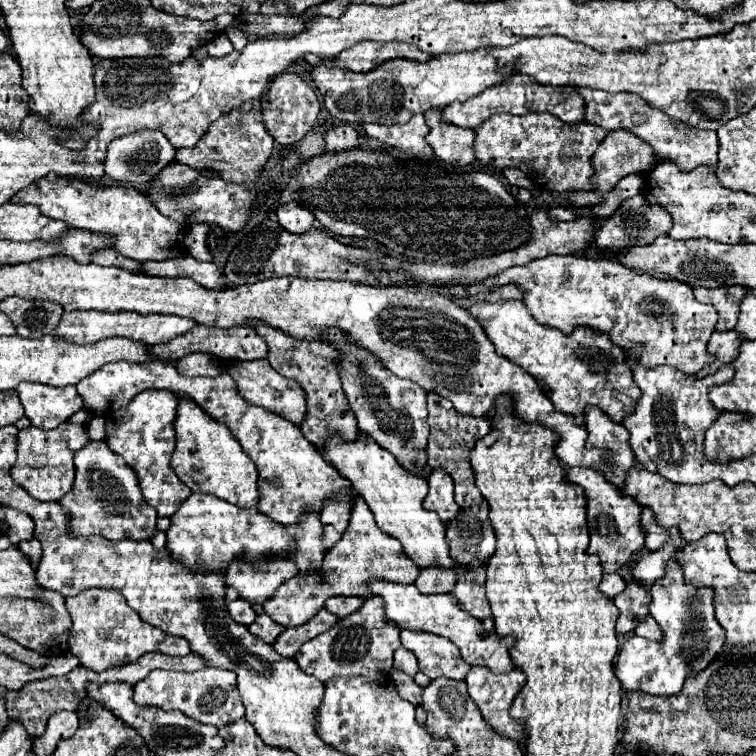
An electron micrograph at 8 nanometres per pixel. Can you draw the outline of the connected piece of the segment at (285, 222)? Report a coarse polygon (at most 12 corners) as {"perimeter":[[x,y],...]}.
{"perimeter":[[296,203],[276,211],[278,223],[296,235],[306,233],[314,215]]}

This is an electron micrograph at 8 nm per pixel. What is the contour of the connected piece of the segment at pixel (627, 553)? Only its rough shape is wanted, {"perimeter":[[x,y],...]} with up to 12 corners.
{"perimeter":[[568,469],[588,497],[592,555],[606,573],[644,549],[642,507],[592,469]]}

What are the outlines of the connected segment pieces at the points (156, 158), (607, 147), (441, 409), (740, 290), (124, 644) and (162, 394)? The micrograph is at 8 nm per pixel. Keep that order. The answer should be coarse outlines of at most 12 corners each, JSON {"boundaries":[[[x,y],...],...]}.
{"boundaries":[[[136,131],[110,143],[106,175],[150,183],[176,149],[160,131]],[[610,131],[594,165],[596,191],[574,191],[592,207],[622,177],[652,169],[656,153],[628,131]],[[428,393],[428,465],[454,479],[454,499],[480,505],[470,451],[490,421]],[[740,285],[694,289],[700,303],[718,311],[716,331],[736,327],[738,305],[746,289]],[[118,591],[68,597],[68,641],[86,669],[104,671],[186,639],[144,623]],[[142,391],[106,419],[108,447],[138,473],[148,505],[192,493],[170,469],[178,397]]]}

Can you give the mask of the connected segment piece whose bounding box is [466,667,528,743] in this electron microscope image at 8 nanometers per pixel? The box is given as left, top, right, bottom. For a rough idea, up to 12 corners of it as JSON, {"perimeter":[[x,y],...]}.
{"perimeter":[[472,667],[468,695],[488,725],[524,743],[526,727],[510,717],[526,675]]}

